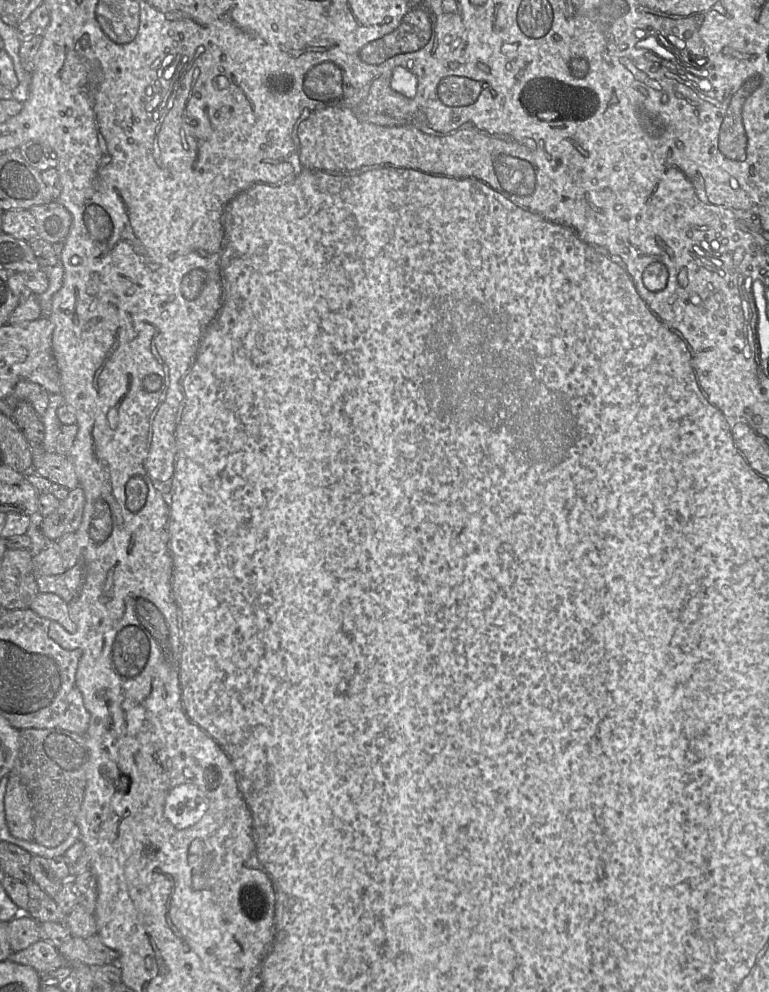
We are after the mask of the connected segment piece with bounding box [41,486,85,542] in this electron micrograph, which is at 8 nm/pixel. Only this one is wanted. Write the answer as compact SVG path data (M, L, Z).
M78 486L69 490L68 496L51 514L43 518L41 531L50 542L56 542L69 533L75 533L82 521L85 494Z

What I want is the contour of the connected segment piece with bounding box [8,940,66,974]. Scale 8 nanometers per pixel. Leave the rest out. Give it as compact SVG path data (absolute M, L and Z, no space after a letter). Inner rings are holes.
M39 940L19 952L13 952L8 960L31 966L40 974L54 971L66 963L58 948L45 940Z

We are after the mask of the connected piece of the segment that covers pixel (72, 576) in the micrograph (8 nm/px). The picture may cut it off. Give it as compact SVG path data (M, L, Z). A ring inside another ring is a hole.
M79 561L62 574L46 575L37 578L40 593L53 593L70 603L79 592L82 583L82 565Z

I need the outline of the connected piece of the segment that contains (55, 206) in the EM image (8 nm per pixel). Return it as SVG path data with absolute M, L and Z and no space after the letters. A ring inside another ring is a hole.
M58 201L29 209L38 225L38 237L50 244L63 244L69 234L72 216Z

